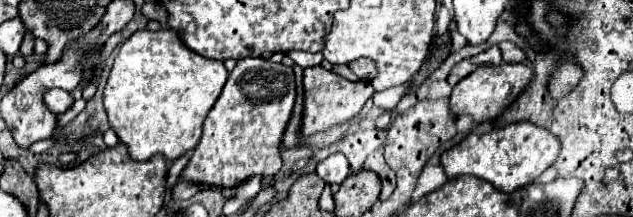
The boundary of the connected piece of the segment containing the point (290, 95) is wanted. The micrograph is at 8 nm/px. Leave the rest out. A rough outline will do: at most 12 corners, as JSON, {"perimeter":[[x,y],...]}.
{"perimeter":[[237,61],[179,179],[281,169],[291,67]]}

